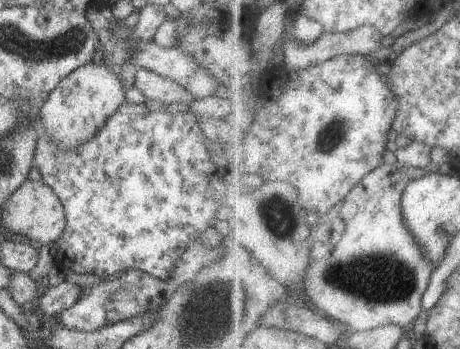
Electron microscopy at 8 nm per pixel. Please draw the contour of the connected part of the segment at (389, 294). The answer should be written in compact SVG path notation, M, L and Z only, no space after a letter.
M384 163L368 174L332 212L319 217L313 226L312 260L306 276L309 303L330 318L356 328L356 331L391 324L403 326L408 331L424 310L424 296L437 268L424 254L424 248L406 224L402 204L408 185L403 170L395 164Z

